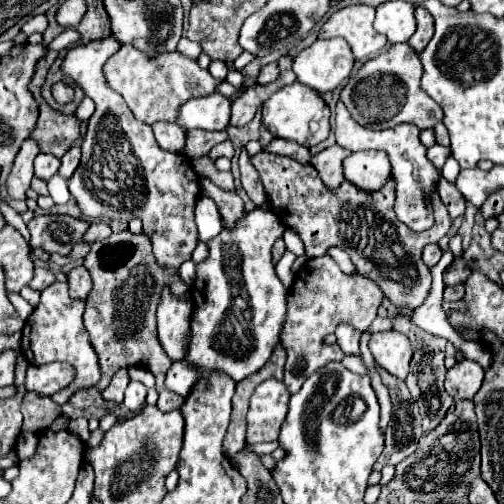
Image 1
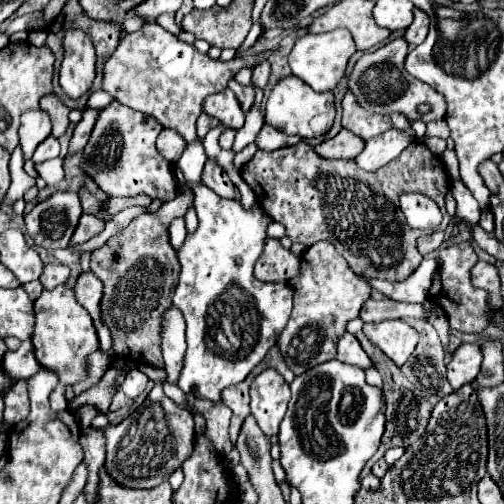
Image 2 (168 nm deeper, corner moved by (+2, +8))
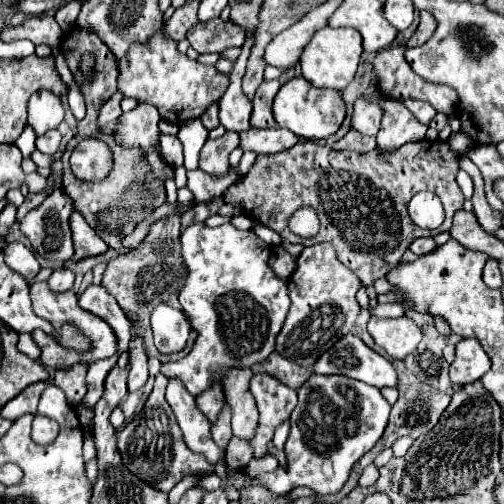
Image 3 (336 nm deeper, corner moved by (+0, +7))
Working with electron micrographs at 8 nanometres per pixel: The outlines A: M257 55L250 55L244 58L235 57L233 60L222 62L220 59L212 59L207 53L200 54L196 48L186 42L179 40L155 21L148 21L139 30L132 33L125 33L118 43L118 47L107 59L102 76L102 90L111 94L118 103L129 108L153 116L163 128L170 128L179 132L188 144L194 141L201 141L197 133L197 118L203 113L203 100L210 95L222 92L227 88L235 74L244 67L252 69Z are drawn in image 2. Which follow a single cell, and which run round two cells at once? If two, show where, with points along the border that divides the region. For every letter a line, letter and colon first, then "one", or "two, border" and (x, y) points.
A: one

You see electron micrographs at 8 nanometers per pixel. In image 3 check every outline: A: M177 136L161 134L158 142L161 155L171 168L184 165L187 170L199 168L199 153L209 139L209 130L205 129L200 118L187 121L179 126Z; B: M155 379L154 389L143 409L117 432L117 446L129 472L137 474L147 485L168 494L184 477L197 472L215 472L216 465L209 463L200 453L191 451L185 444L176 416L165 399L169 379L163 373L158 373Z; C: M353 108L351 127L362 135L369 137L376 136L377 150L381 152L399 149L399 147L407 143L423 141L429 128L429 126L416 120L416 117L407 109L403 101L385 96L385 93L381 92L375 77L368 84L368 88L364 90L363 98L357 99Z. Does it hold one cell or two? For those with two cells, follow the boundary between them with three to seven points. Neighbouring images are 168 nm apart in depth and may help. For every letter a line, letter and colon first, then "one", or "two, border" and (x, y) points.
A: two, border (177, 136), (182, 146), (183, 164)
B: one
C: two, border (363, 97), (365, 100), (377, 104), (382, 110), (376, 136)

